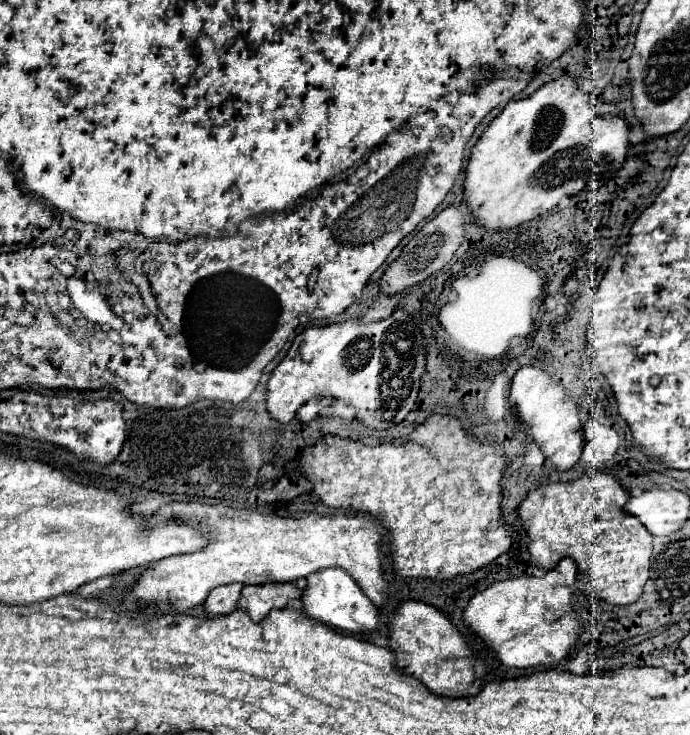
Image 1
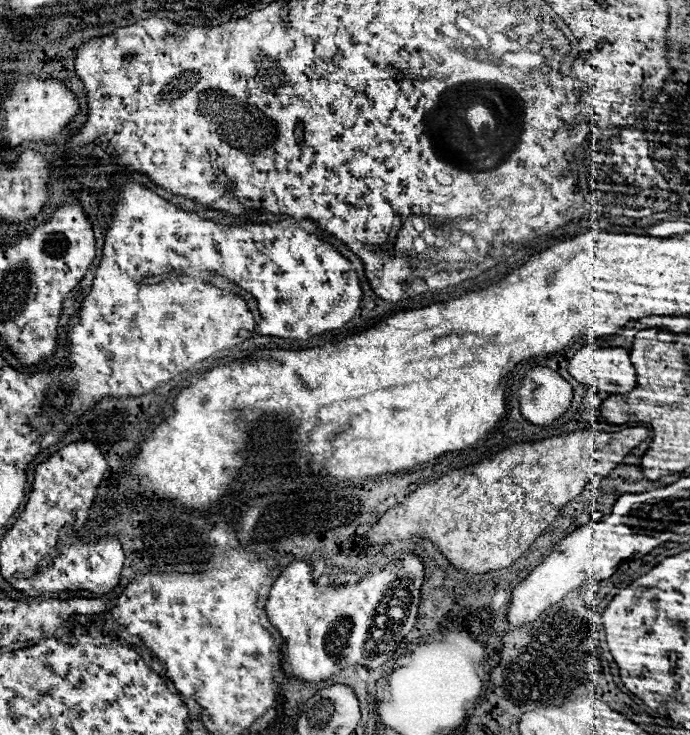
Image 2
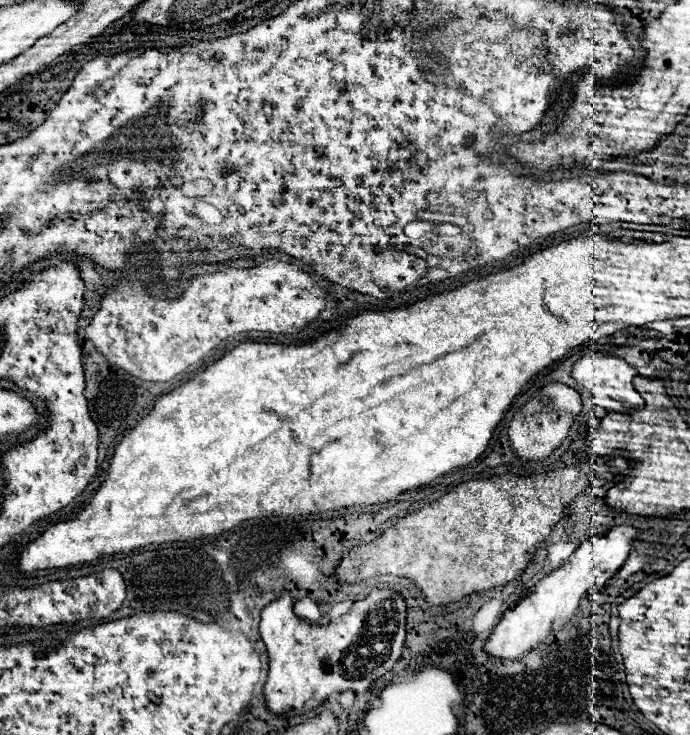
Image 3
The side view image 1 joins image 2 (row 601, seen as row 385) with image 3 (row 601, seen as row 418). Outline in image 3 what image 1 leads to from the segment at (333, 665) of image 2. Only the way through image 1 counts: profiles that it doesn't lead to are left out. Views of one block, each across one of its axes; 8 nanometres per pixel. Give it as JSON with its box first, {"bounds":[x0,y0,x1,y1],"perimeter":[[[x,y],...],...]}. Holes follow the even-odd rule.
{"bounds":[260,590,406,714],"perimeter":[[[372,590],[368,598],[352,604],[350,612],[336,622],[326,626],[314,626],[300,620],[292,610],[292,600],[288,594],[278,598],[274,604],[268,604],[262,610],[260,620],[260,636],[266,644],[268,652],[268,676],[264,682],[264,698],[270,714],[288,714],[288,712],[310,712],[318,708],[324,700],[328,700],[334,692],[352,690],[354,694],[362,694],[370,688],[374,680],[392,670],[402,654],[402,644],[406,636],[406,602],[398,592],[390,590]]]}

